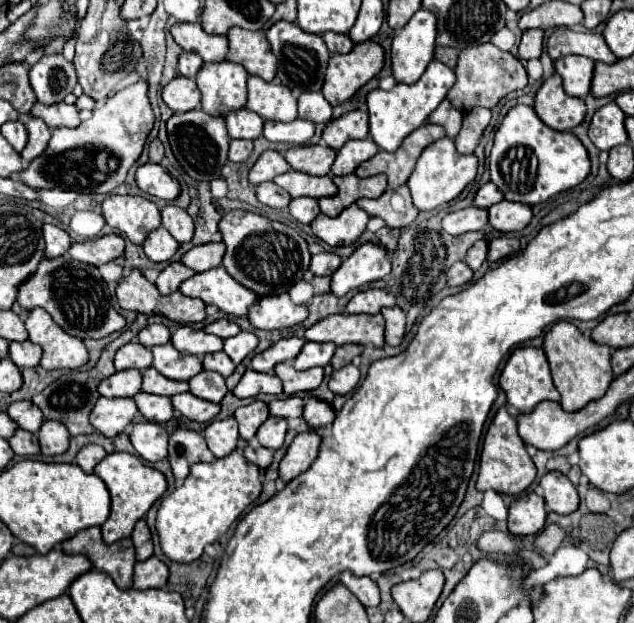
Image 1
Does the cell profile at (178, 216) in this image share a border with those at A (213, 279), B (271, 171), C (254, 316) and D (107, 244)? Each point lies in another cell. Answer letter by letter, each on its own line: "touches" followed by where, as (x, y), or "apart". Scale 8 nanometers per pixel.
A: apart
B: apart
C: apart
D: apart

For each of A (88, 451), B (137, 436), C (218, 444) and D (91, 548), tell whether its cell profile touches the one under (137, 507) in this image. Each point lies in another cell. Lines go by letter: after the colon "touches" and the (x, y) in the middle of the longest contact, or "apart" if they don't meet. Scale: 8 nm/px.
A: touches (99, 462)
B: touches (143, 459)
C: apart
D: touches (111, 542)

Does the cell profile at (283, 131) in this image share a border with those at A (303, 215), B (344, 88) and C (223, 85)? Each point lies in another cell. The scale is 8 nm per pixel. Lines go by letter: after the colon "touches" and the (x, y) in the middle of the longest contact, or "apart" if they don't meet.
A: apart
B: apart
C: apart

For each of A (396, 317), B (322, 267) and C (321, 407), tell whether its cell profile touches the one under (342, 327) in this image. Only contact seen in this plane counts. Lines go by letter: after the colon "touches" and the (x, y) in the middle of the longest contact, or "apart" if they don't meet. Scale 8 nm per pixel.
A: touches (384, 327)
B: apart
C: apart

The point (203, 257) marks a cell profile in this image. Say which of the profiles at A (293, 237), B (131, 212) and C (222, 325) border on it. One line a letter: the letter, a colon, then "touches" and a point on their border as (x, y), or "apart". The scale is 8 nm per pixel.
A: touches (224, 253)
B: apart
C: apart

